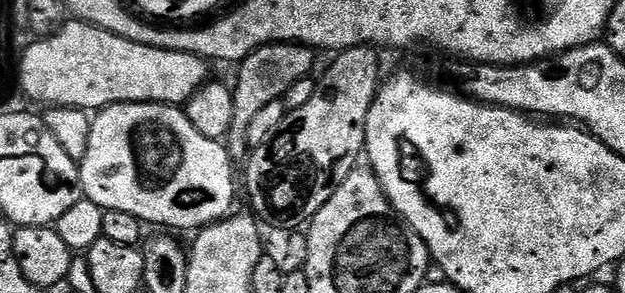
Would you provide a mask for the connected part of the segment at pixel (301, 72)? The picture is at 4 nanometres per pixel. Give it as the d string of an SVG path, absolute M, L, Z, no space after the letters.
M272 42L261 46L240 62L236 67L237 83L232 83L233 99L235 100L235 116L231 120L231 128L227 135L229 157L234 160L244 159L247 154L247 128L251 128L251 119L266 104L280 102L285 93L299 80L310 77L313 71L314 51L298 42Z

